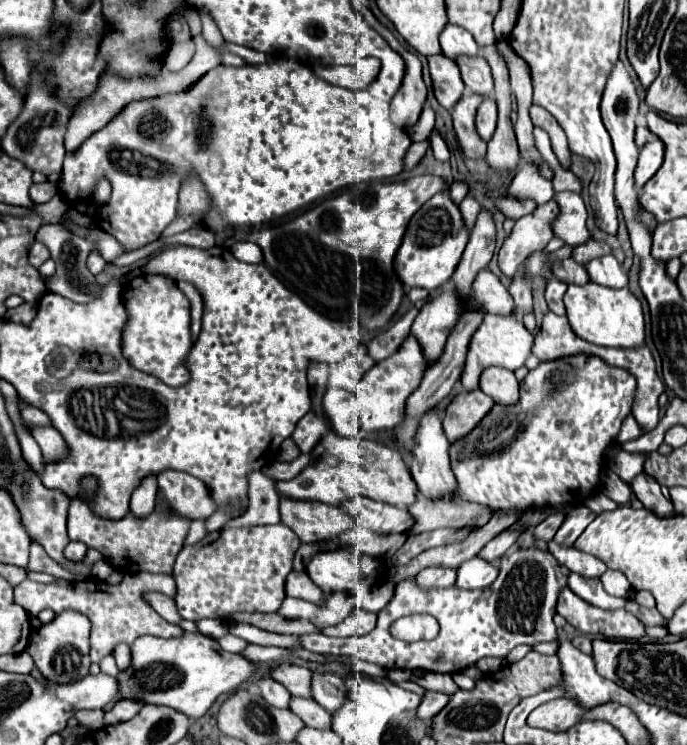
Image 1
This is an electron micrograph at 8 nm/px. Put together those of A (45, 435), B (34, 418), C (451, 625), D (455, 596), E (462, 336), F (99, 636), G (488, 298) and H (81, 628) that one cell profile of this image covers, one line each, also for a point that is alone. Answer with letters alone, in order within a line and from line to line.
A
B
C D
E
F
G
H

